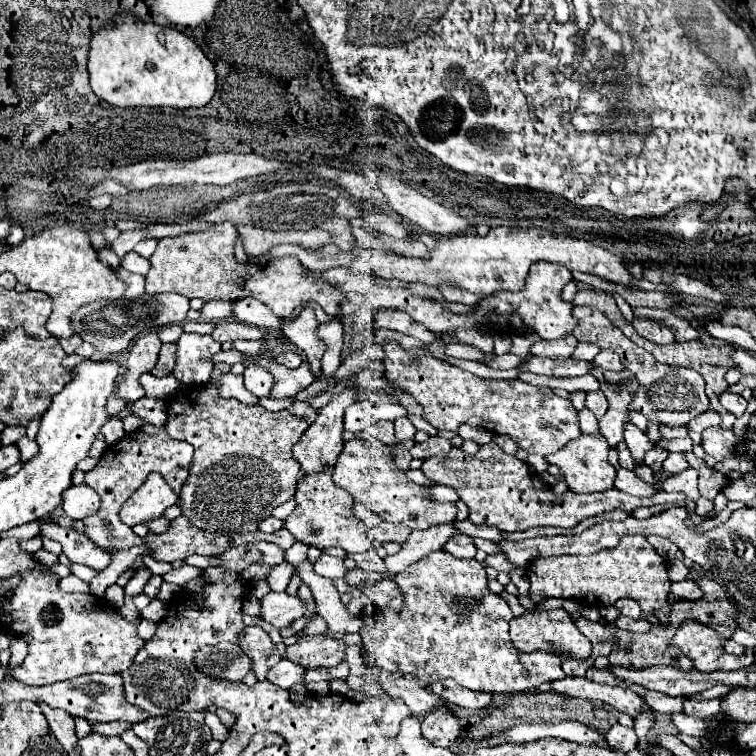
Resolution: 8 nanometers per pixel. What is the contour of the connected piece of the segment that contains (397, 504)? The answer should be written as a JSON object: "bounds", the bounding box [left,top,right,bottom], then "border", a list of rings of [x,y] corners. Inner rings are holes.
{"bounds":[333,439,457,531],"border":[[[361,439],[345,441],[333,469],[333,481],[337,487],[345,489],[355,501],[361,501],[371,511],[375,511],[381,519],[391,523],[403,523],[411,531],[429,529],[441,523],[453,523],[457,515],[455,503],[437,503],[429,499],[427,491],[421,485],[411,483],[405,477],[405,471],[399,471],[389,455],[367,447]]]}

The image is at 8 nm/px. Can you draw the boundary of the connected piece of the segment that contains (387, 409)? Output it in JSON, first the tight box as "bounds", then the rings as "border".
{"bounds":[345,391,407,433],"border":[[[369,391],[367,397],[357,399],[345,409],[345,429],[359,433],[363,427],[375,421],[395,421],[407,417],[407,409],[397,401],[397,397],[383,391]]]}

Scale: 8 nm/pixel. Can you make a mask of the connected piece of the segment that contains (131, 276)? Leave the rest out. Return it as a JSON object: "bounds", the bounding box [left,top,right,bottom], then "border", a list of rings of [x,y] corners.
{"bounds":[114,269,145,299],"border":[[[114,269],[117,277],[126,284],[125,298],[135,299],[143,291],[143,282],[145,277],[134,273],[127,272],[125,269]]]}

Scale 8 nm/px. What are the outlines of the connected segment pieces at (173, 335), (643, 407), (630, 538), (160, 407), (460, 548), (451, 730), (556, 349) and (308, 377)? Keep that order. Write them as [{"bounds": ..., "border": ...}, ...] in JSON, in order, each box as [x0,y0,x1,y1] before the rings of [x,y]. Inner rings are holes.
[{"bounds":[159,325,183,343],"border":[[[179,325],[163,327],[163,329],[159,329],[159,337],[161,337],[161,341],[163,341],[163,343],[177,343],[177,339],[179,339],[181,331],[183,331],[183,329],[181,329]]]},{"bounds":[627,393,661,421],"border":[[[635,393],[633,401],[627,407],[629,411],[639,411],[647,417],[647,421],[657,421],[657,417],[653,417],[653,413],[661,413],[661,409],[653,409],[653,405],[649,405],[649,393]]]},{"bounds":[527,535,671,615],"border":[[[625,535],[617,547],[603,549],[595,555],[559,555],[549,559],[537,559],[527,567],[527,577],[531,581],[529,599],[541,603],[545,599],[575,599],[585,605],[601,607],[613,605],[617,599],[635,599],[645,613],[655,615],[663,611],[671,613],[669,587],[671,579],[667,575],[665,559],[649,545],[643,535]]]},{"bounds":[125,397,165,427],"border":[[[141,397],[139,401],[129,401],[125,405],[131,415],[139,417],[143,423],[149,423],[153,427],[163,427],[165,425],[165,403],[161,399],[149,399],[149,397]]]},{"bounds":[443,533,477,559],"border":[[[459,533],[459,535],[451,537],[443,545],[443,549],[447,553],[451,553],[453,557],[457,557],[457,559],[473,559],[475,557],[475,551],[477,551],[477,547],[471,543],[471,539],[465,533]]]},{"bounds":[421,707,461,747],"border":[[[445,707],[445,709],[435,709],[427,713],[427,717],[421,723],[421,731],[427,741],[431,741],[437,747],[451,747],[459,733],[461,725],[459,719]]]},{"bounds":[531,335,577,359],"border":[[[567,335],[565,339],[553,339],[553,341],[539,341],[533,343],[531,347],[531,355],[535,357],[549,357],[549,359],[565,359],[571,357],[573,351],[577,347],[577,339],[573,335]]]},{"bounds":[253,355,317,399],"border":[[[259,355],[259,357],[253,357],[253,363],[261,365],[261,367],[267,367],[273,373],[275,385],[273,385],[269,397],[275,397],[275,399],[293,397],[295,393],[307,389],[317,379],[315,373],[311,373],[307,361],[303,361],[299,369],[287,369],[283,365],[277,365],[277,361],[265,359],[265,357]]]}]

